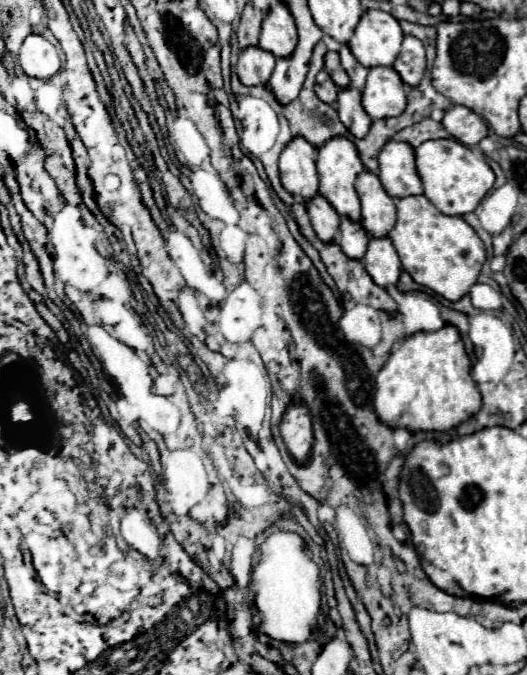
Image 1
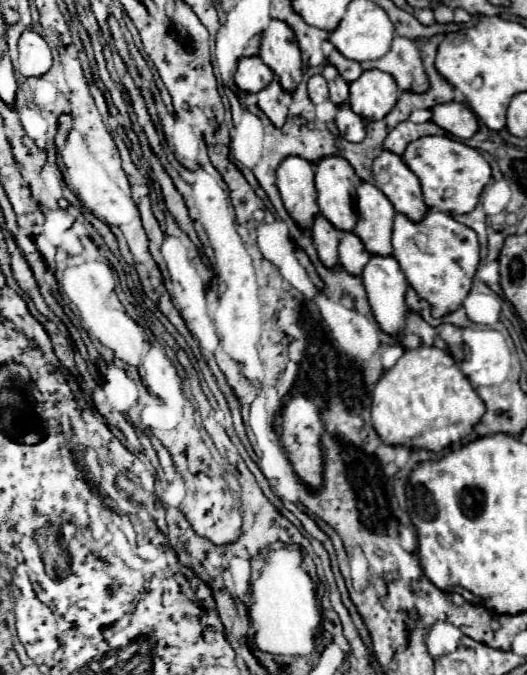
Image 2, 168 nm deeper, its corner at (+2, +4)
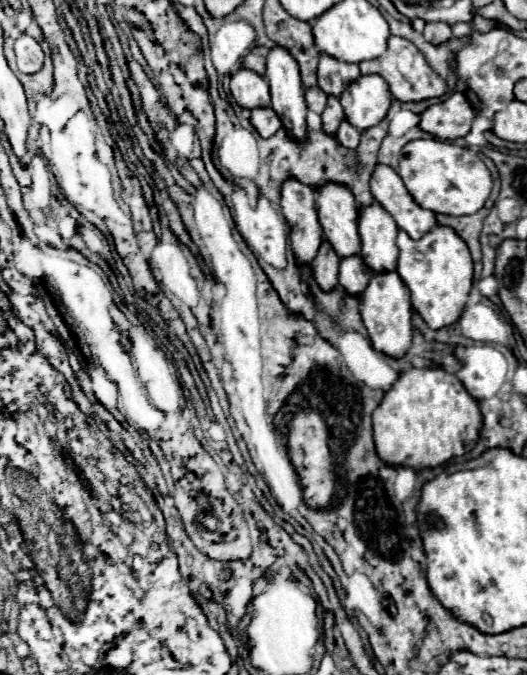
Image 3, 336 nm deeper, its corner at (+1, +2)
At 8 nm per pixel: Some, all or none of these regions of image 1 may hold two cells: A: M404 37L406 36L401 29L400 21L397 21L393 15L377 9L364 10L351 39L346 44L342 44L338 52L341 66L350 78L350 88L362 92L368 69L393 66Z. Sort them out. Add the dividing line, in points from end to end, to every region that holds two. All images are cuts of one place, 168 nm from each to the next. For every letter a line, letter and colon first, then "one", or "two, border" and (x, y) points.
A: two, border (346, 44), (350, 52), (367, 69)

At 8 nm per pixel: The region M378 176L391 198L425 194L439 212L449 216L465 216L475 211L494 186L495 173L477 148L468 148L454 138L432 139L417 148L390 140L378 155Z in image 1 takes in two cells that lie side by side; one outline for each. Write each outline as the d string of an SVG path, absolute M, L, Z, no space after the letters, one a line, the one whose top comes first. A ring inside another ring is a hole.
M454 138L432 139L415 148L415 165L424 194L443 215L465 216L475 211L494 186L495 173L477 148L468 148Z
M390 140L378 155L378 176L391 198L424 194L423 183L415 165L415 148L407 143Z

